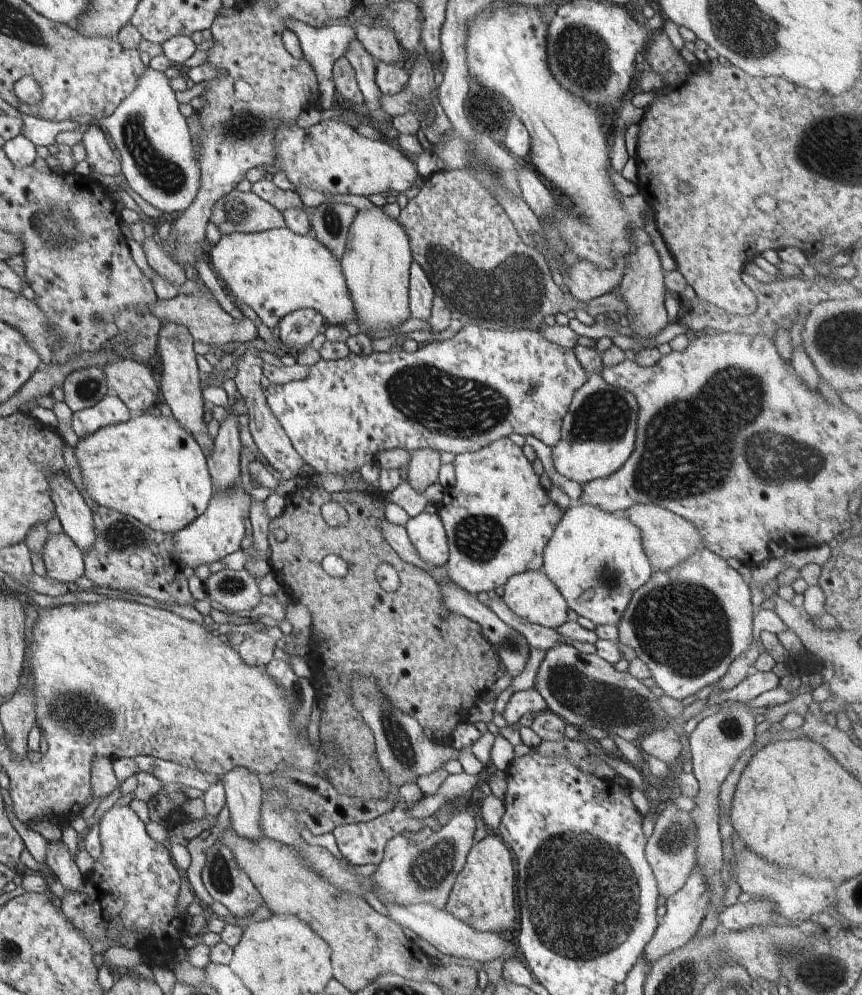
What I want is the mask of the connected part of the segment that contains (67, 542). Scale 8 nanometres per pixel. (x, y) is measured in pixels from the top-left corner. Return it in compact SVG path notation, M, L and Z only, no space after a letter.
M64 531L48 533L41 552L50 578L74 586L74 581L83 575L83 552Z

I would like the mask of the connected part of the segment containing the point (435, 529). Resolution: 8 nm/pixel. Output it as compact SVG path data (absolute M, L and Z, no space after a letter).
M422 511L405 524L417 555L430 567L444 567L449 557L447 532L438 514Z

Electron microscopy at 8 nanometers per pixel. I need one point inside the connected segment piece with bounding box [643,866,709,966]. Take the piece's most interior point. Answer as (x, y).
(685, 910)

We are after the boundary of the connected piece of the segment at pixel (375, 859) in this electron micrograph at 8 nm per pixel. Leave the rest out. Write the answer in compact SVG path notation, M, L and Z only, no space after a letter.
M400 806L368 822L351 824L341 822L332 831L332 834L343 858L346 858L350 864L354 866L362 866L364 864L377 865L382 862L385 846L392 838L402 835L404 830L418 832L425 826L424 819L410 817L410 815L405 813L405 808Z

